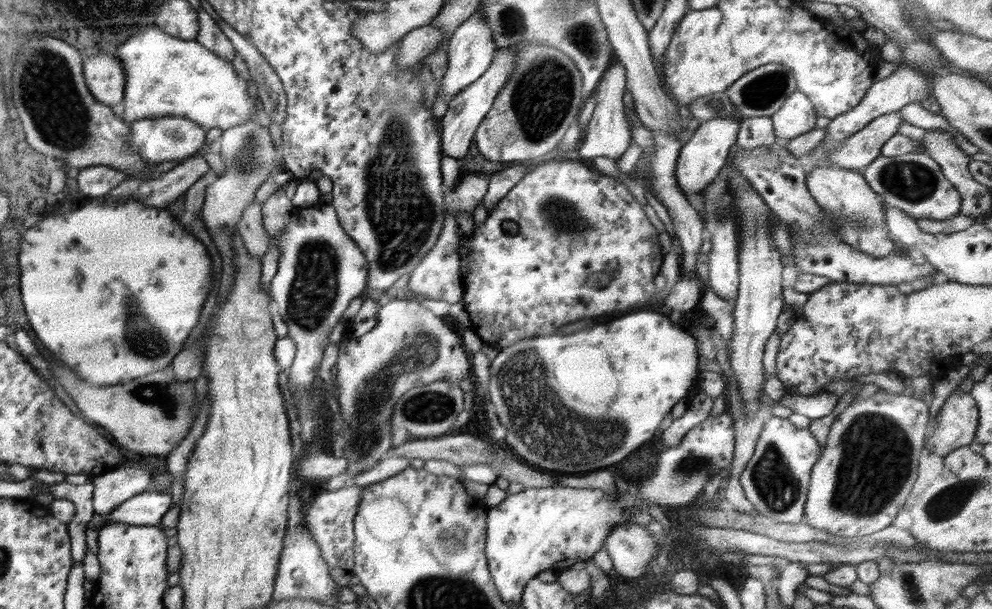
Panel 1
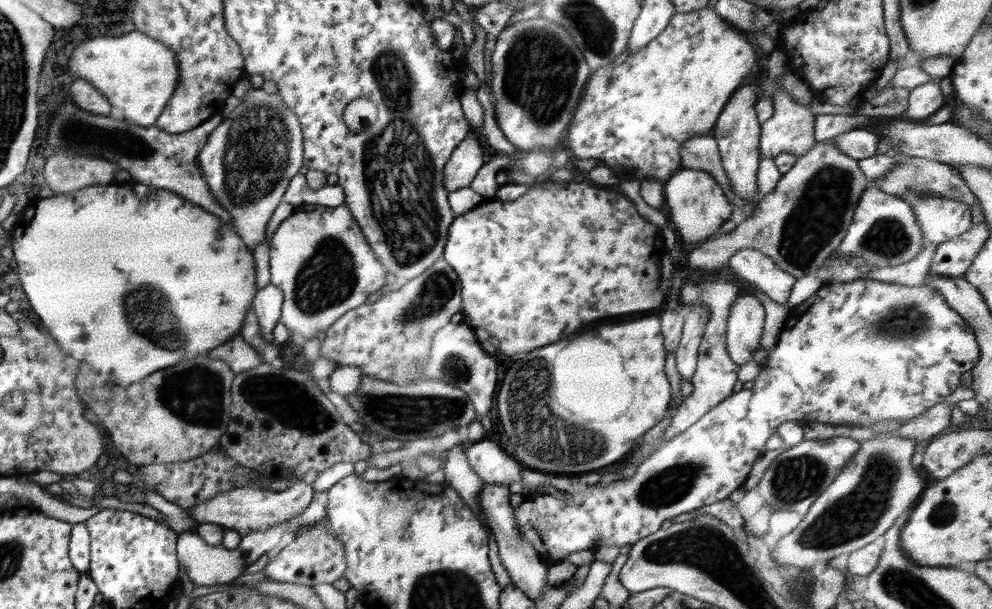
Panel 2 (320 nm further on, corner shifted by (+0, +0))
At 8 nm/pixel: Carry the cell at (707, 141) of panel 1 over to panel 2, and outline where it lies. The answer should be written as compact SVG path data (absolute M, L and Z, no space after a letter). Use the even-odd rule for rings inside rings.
M681 167L670 179L664 181L663 191L666 206L669 208L668 216L686 244L697 244L714 237L720 226L725 228L732 214L723 188L714 181L714 177L708 175L708 172Z

